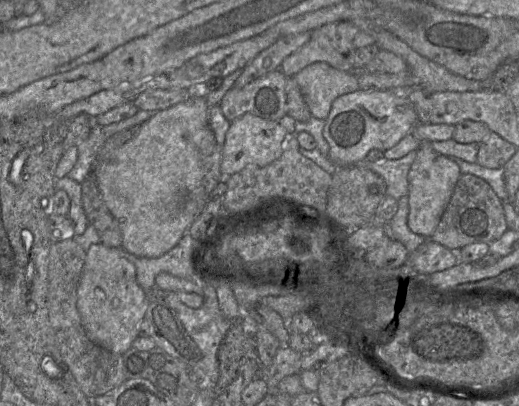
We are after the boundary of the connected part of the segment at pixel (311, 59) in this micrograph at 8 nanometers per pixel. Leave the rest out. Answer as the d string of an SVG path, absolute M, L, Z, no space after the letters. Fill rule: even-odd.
M347 21L320 26L311 31L308 43L284 59L279 69L286 77L293 77L312 63L325 62L335 69L351 71L353 41L359 32L357 26Z

